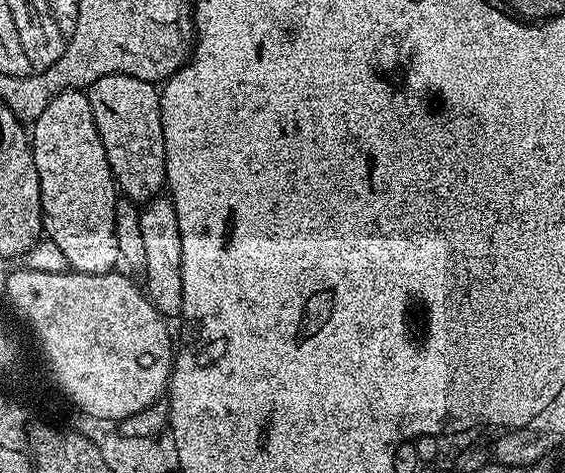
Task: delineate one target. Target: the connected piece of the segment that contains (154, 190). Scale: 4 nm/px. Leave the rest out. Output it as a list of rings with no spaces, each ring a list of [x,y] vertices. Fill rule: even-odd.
[[[103,75],[103,79],[95,79],[88,86],[87,96],[118,190],[136,203],[148,203],[162,196],[167,182],[158,86],[152,81],[135,79],[131,75]]]

